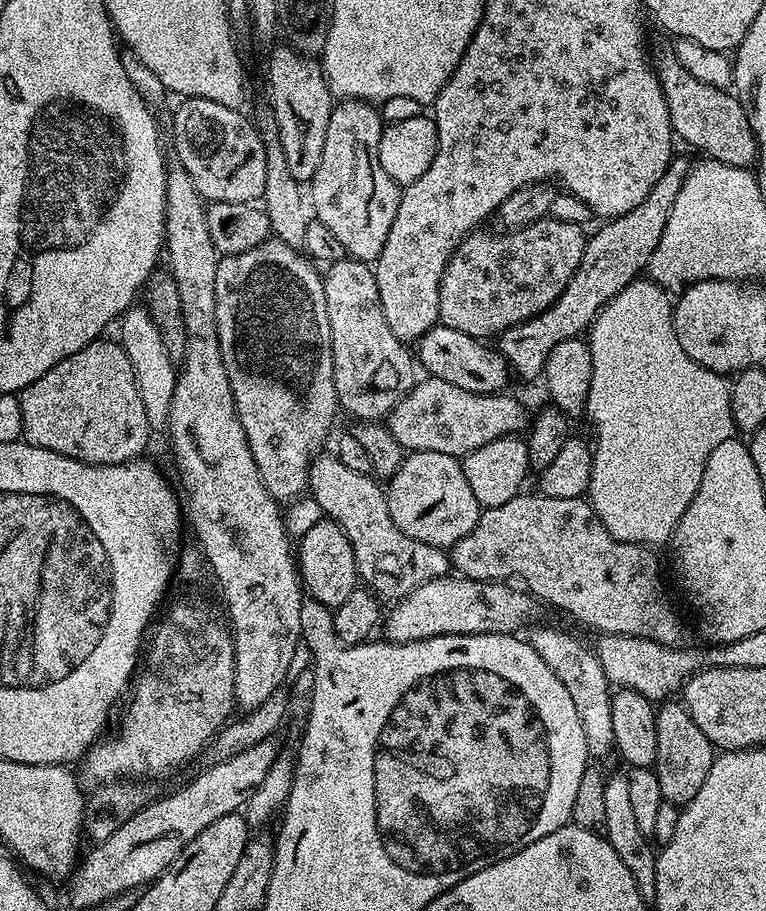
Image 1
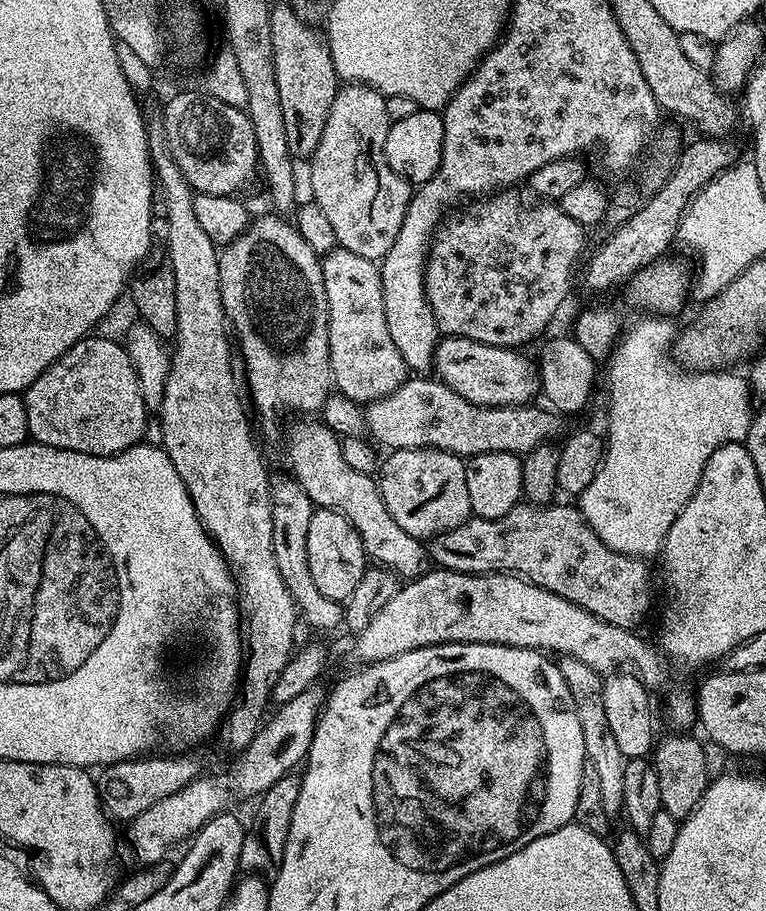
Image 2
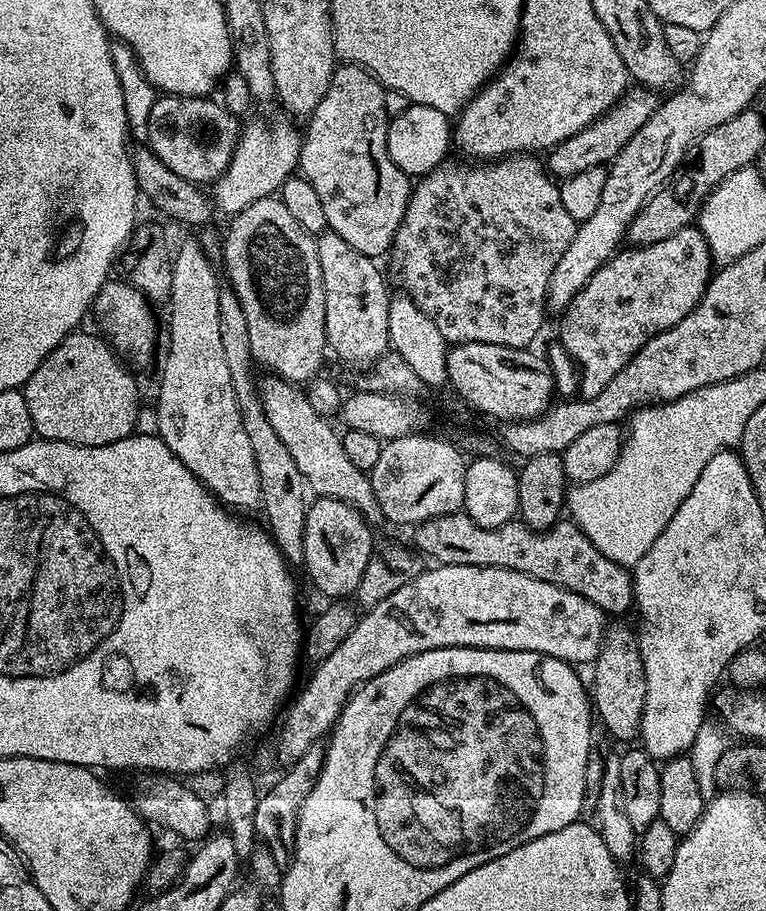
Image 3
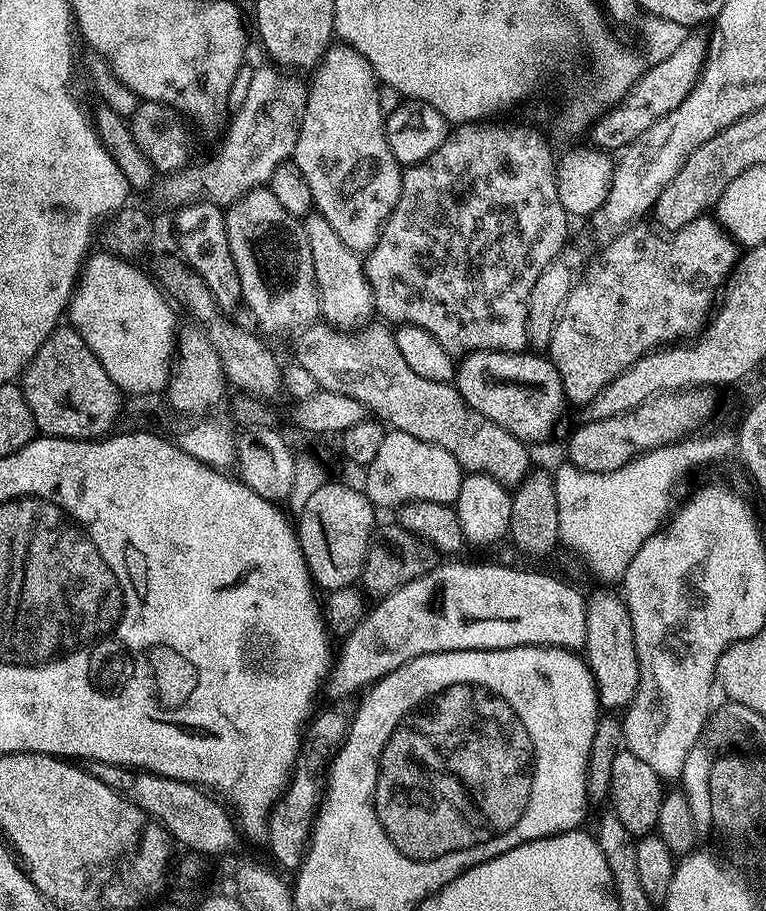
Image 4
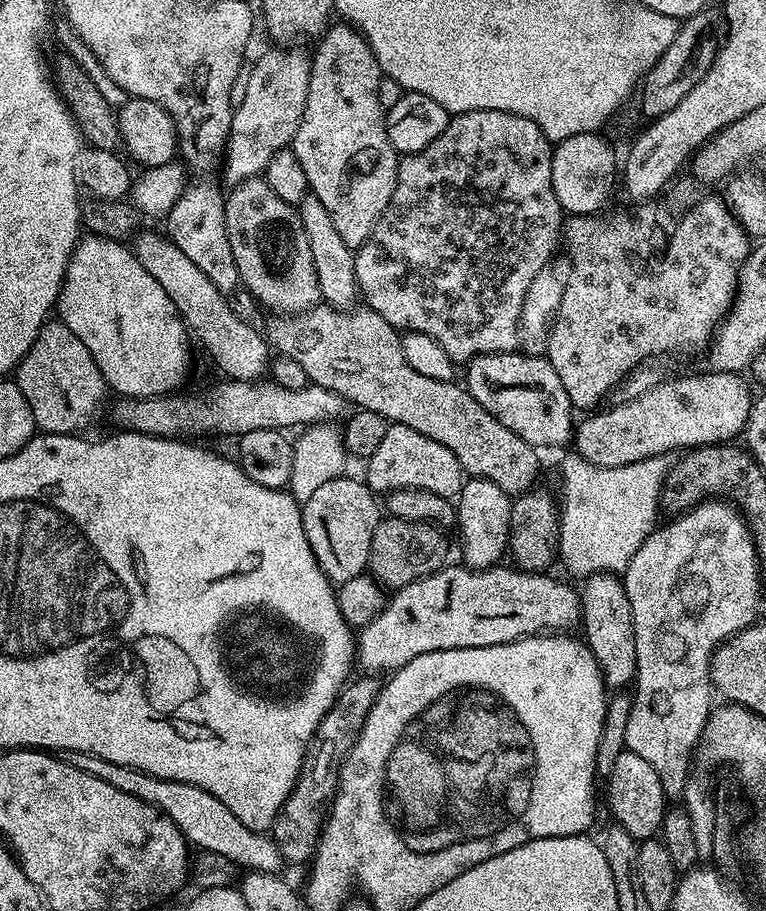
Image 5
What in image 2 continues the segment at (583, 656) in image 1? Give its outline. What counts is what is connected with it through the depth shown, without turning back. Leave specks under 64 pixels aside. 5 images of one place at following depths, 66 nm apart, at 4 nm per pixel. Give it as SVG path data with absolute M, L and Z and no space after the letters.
M573 656L559 657L560 673L566 678L566 686L570 686L570 694L574 698L574 706L578 714L578 722L582 725L582 742L587 763L594 766L598 773L598 782L602 782L602 810L610 818L616 818L624 810L624 791L622 782L626 782L626 757L610 731L610 724L606 718L605 703L602 700L604 681L601 673L595 672L586 662Z

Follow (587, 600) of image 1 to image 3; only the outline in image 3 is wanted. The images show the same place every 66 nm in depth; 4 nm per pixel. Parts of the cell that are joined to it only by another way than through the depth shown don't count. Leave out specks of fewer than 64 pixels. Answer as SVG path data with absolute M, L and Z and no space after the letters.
M461 510L451 512L445 516L439 516L438 518L423 520L421 524L415 525L411 532L413 540L411 543L414 545L415 551L420 554L425 552L432 559L432 562L435 562L437 565L457 564L458 566L505 568L506 570L514 570L522 574L530 574L534 578L557 584L574 594L578 594L582 598L586 598L590 602L594 602L594 606L598 606L605 614L624 612L627 608L629 611L634 604L631 571L625 565L606 558L606 554L599 552L590 542L590 538L586 538L586 534L580 527L573 524L571 519L568 518L561 519L553 524L551 528L543 530L530 528L519 519L514 519L510 523L503 524L497 528L483 528L475 524Z

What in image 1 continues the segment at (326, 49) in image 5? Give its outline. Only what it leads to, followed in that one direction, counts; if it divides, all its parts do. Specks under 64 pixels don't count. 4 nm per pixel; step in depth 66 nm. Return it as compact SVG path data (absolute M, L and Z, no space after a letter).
M340 102L333 107L330 114L330 126L326 126L326 146L322 146L322 158L318 170L310 182L310 199L315 219L342 242L345 253L351 259L375 262L380 257L382 246L394 226L394 214L398 214L401 185L395 184L382 170L378 162L378 142L384 132L382 117L375 107L368 102Z

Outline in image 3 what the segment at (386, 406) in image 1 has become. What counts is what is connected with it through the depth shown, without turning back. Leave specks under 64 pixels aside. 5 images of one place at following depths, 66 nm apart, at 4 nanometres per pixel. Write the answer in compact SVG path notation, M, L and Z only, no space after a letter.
M330 230L315 237L318 266L322 266L322 286L326 306L324 338L327 347L344 364L368 370L389 351L388 301L390 291L384 276L375 268L373 257L362 254Z

